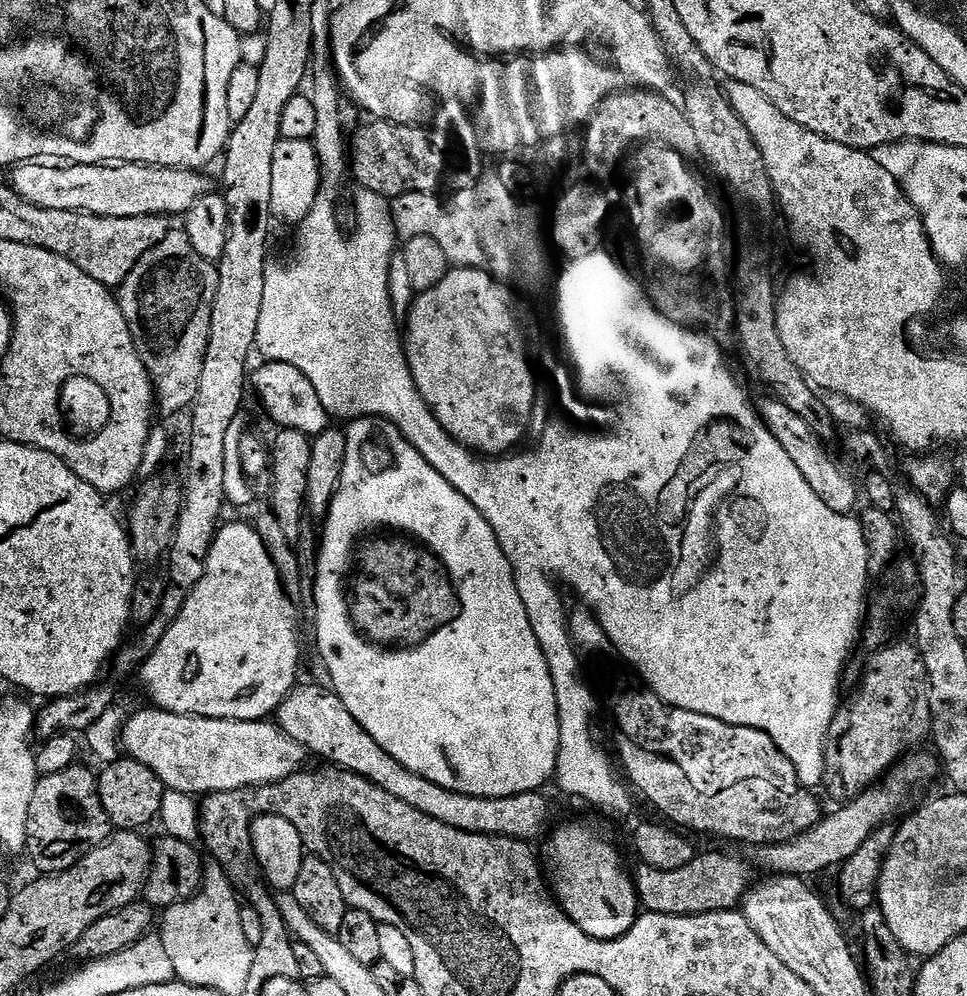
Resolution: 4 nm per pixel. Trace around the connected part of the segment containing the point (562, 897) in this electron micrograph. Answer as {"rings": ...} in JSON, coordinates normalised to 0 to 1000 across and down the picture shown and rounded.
{"rings":[[[583,827],[571,839],[569,888],[585,919],[610,942],[637,944],[656,930],[660,901],[656,880],[645,872],[641,855],[629,843],[619,843],[604,827]]]}

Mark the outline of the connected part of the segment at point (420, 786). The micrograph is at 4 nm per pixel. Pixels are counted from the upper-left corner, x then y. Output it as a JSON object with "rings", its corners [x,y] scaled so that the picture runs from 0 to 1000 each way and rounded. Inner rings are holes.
{"rings":[[[323,687],[315,691],[307,689],[283,716],[284,726],[290,734],[304,741],[304,745],[311,747],[324,760],[332,759],[339,763],[335,765],[340,768],[378,781],[387,789],[399,793],[399,797],[407,797],[407,801],[420,805],[420,809],[428,809],[428,813],[436,813],[436,817],[450,821],[461,829],[469,829],[469,833],[478,833],[482,837],[522,839],[554,845],[563,834],[568,834],[571,807],[563,797],[545,795],[527,801],[494,801],[461,793],[461,789],[449,789],[449,785],[441,785],[441,781],[420,773],[416,765],[403,761],[403,757],[399,757],[399,753],[395,753],[395,749],[391,749],[391,745],[387,745],[387,741],[378,737],[366,717],[358,713],[346,694],[338,694],[334,695]]]}

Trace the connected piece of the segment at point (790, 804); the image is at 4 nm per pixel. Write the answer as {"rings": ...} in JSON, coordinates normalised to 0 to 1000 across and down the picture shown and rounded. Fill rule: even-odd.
{"rings":[[[656,745],[643,747],[645,748],[641,755],[645,758],[645,771],[649,774],[648,782],[653,790],[659,796],[662,794],[688,819],[686,822],[700,832],[710,833],[713,836],[729,835],[730,838],[741,839],[745,843],[762,843],[765,847],[771,847],[770,849],[781,849],[813,846],[836,835],[850,822],[848,807],[836,793],[828,793],[820,800],[814,800],[800,793],[795,786],[781,782],[759,789],[746,799],[731,800],[718,790],[697,764],[684,757],[672,759]]]}

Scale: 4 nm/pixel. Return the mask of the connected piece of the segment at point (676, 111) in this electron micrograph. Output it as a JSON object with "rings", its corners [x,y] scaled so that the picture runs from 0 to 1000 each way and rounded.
{"rings":[[[655,90],[628,96],[616,107],[612,119],[606,126],[608,134],[604,137],[604,145],[602,141],[602,157],[604,153],[604,165],[608,168],[609,175],[620,181],[635,176],[641,161],[648,157],[650,160],[655,150],[671,143],[687,145],[705,154],[708,159],[723,158],[722,135],[718,132],[718,127],[714,127],[714,118],[700,101],[698,104],[691,98],[686,92],[673,90]]]}

